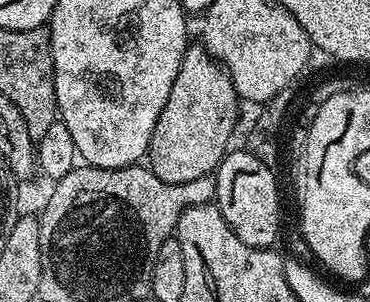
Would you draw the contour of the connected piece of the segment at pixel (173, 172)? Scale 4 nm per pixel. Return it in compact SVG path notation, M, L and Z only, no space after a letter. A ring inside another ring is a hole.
M187 44L176 83L172 83L172 91L168 91L168 103L164 103L164 111L160 111L160 119L156 119L156 127L152 131L148 168L164 179L164 183L192 183L192 179L211 176L231 148L230 136L238 121L238 105L240 98L222 62L217 61L205 45Z

